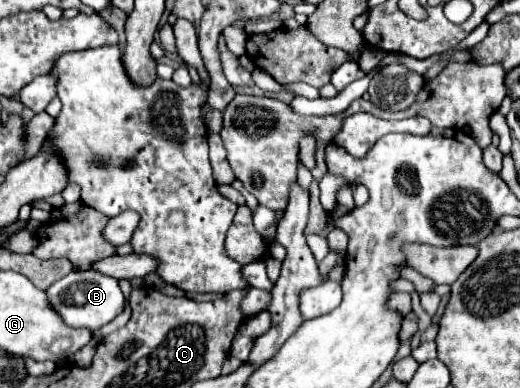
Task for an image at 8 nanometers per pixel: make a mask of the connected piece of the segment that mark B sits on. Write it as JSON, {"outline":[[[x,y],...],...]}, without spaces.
{"outline":[[[74,270],[68,276],[60,278],[58,282],[54,282],[48,290],[46,296],[50,298],[50,306],[56,314],[60,314],[60,318],[72,326],[72,328],[88,328],[90,332],[102,328],[104,324],[108,324],[110,320],[114,320],[122,308],[124,308],[124,296],[120,292],[118,280],[98,274],[94,270]]]}

